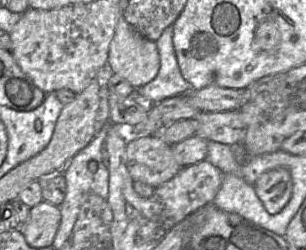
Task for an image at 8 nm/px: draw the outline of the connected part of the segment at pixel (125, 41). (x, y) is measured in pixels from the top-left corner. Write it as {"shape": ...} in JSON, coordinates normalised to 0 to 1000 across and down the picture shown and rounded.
{"shape":[[[399,68],[359,176],[350,268],[441,356],[467,348],[523,276],[513,172],[461,144]]]}

